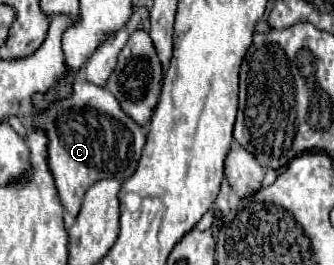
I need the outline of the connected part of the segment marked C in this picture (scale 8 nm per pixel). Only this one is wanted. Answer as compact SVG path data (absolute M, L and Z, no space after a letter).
M84 78L74 80L72 98L56 102L50 110L34 116L34 126L48 132L48 164L60 202L72 216L80 212L86 190L98 180L116 178L116 174L120 182L130 178L146 142L146 130L122 112L118 100L106 88L94 86Z

